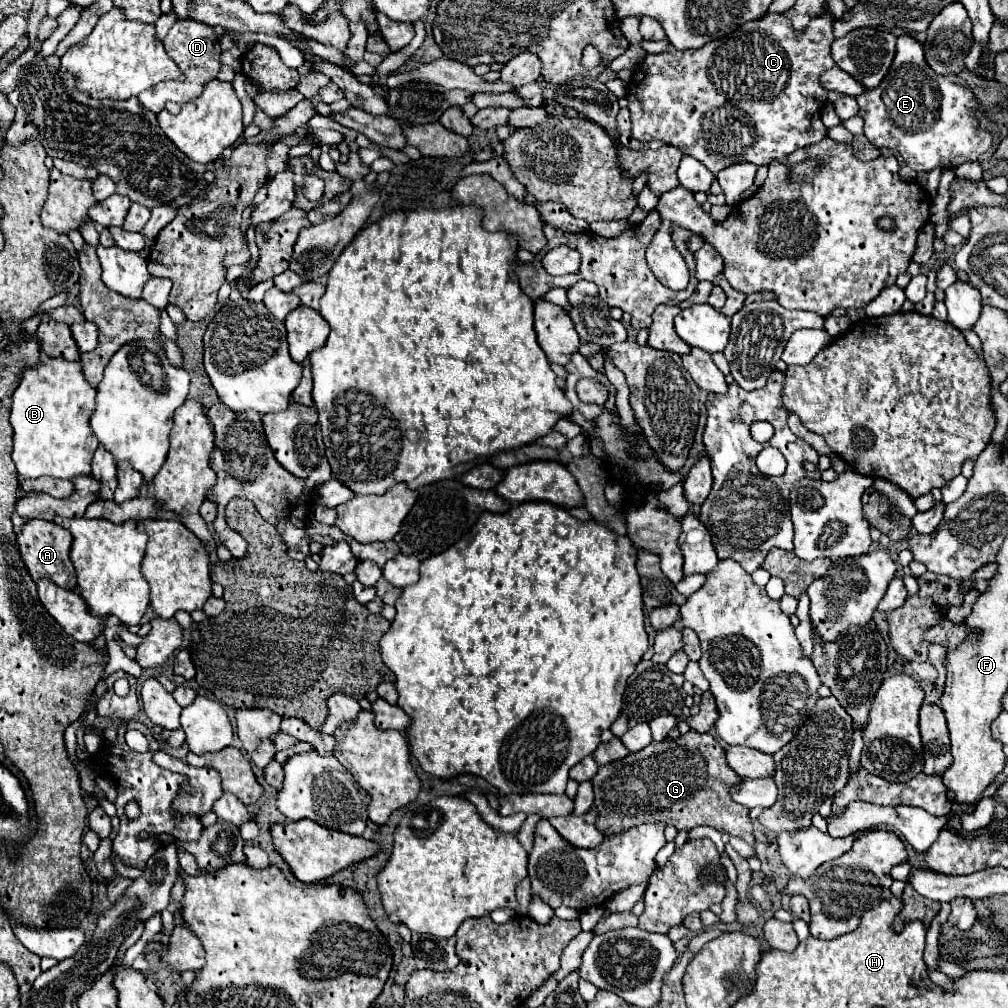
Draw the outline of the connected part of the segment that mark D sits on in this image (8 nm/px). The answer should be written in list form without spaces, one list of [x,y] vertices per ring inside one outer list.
[[[178,20],[168,36],[162,40],[164,42],[164,48],[168,52],[170,58],[174,58],[174,62],[180,66],[180,70],[184,72],[184,80],[182,82],[160,82],[156,84],[154,88],[148,88],[144,92],[138,94],[138,100],[140,104],[146,108],[146,110],[152,110],[154,114],[158,114],[166,102],[176,102],[176,104],[184,104],[196,96],[202,94],[202,88],[206,82],[214,80],[220,72],[220,40],[214,32],[212,26],[206,26],[202,22],[196,22],[196,20]]]

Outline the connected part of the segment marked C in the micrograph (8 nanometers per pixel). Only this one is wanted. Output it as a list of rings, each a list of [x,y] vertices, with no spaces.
[[[826,10],[802,34],[794,34],[782,14],[766,14],[716,42],[708,42],[700,50],[682,52],[670,46],[662,54],[648,54],[634,68],[626,96],[632,114],[632,136],[640,142],[662,140],[676,146],[682,154],[698,158],[714,174],[736,162],[752,162],[756,166],[768,166],[772,160],[784,162],[794,150],[820,142],[826,138],[820,114],[828,100],[828,92],[820,86],[820,74],[836,66],[830,54],[834,42],[832,20],[832,14]]]

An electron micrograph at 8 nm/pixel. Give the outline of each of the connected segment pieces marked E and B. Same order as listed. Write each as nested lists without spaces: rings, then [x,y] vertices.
[[[910,34],[898,36],[896,56],[884,82],[856,100],[864,118],[864,136],[878,148],[900,152],[902,160],[916,172],[956,168],[964,162],[978,160],[992,146],[992,136],[980,130],[972,118],[974,94],[964,78],[936,74],[924,58],[922,44]]]
[[[42,356],[40,364],[28,368],[14,392],[10,424],[14,428],[12,460],[22,480],[54,476],[74,480],[92,474],[92,454],[98,440],[88,418],[96,408],[96,390],[84,380],[80,362]]]

